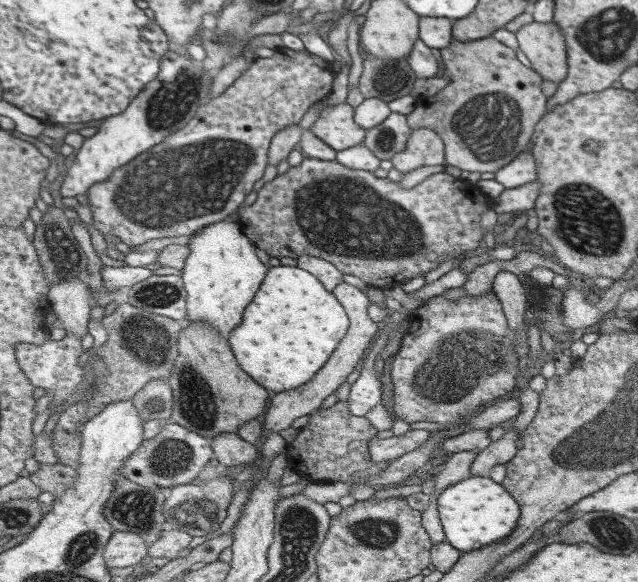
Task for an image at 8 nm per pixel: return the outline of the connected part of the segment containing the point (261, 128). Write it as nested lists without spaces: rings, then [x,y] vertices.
[[[277,47],[274,49],[274,55],[268,58],[256,58],[250,69],[247,69],[248,75],[240,75],[240,79],[234,81],[232,87],[236,89],[226,89],[226,93],[221,93],[216,98],[211,98],[208,103],[202,105],[195,116],[182,131],[178,133],[172,133],[165,140],[152,147],[143,155],[139,155],[138,158],[134,158],[126,166],[122,166],[120,170],[116,170],[107,182],[98,183],[89,191],[87,197],[91,202],[91,208],[94,213],[94,226],[99,230],[101,234],[111,234],[120,238],[120,240],[127,244],[129,247],[144,245],[152,239],[164,239],[172,237],[185,236],[188,239],[199,233],[206,226],[211,226],[212,223],[223,222],[228,219],[228,216],[233,216],[235,212],[239,210],[238,205],[244,201],[244,197],[250,193],[254,181],[258,177],[262,177],[262,171],[266,167],[266,151],[268,151],[268,145],[271,145],[270,139],[274,137],[278,131],[283,127],[290,126],[292,124],[298,124],[300,118],[306,113],[306,109],[310,107],[314,102],[319,100],[328,99],[329,95],[332,95],[332,83],[336,83],[336,67],[332,67],[332,59],[322,59],[319,56],[310,54],[306,50],[290,50],[286,47]]]

